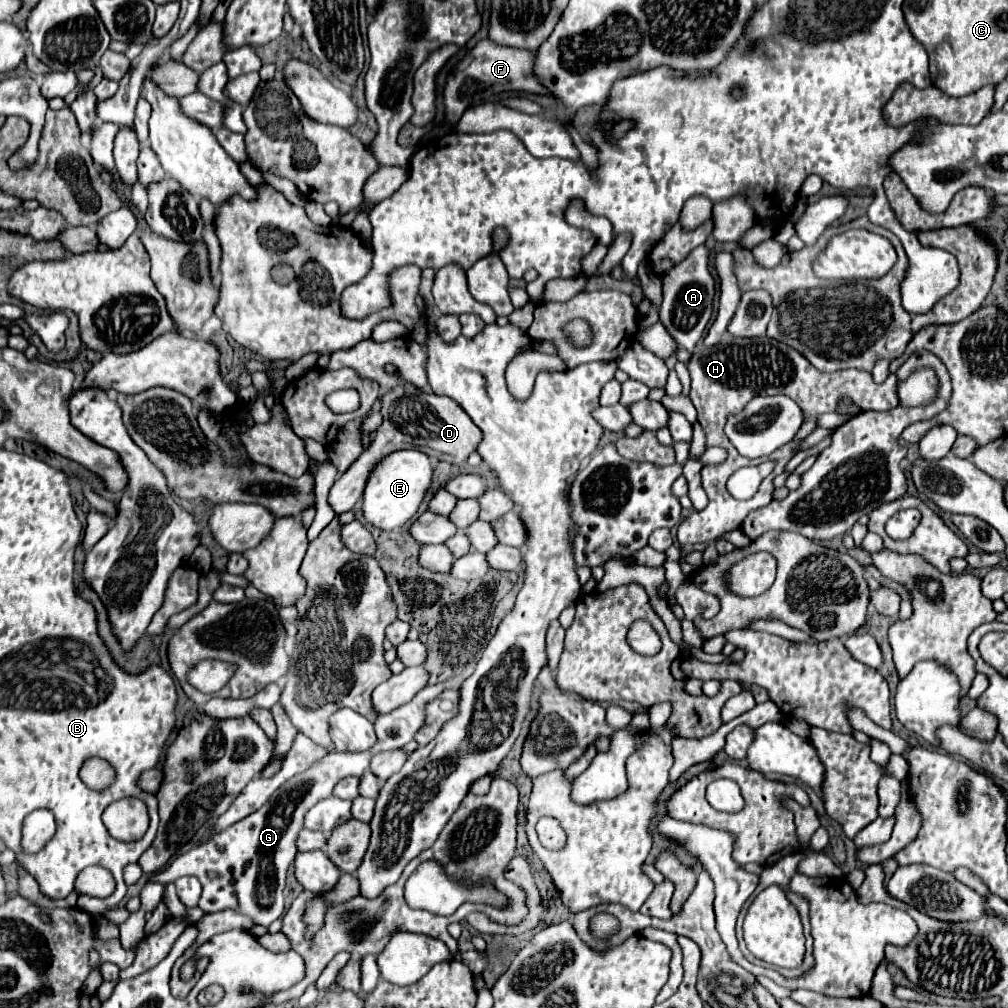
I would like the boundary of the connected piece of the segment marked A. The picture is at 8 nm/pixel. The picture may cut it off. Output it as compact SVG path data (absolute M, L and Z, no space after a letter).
M706 245L696 247L678 267L668 271L662 277L662 293L664 293L664 301L660 307L662 325L678 341L680 347L694 351L694 345L700 341L714 309L716 281L710 273L710 249Z

